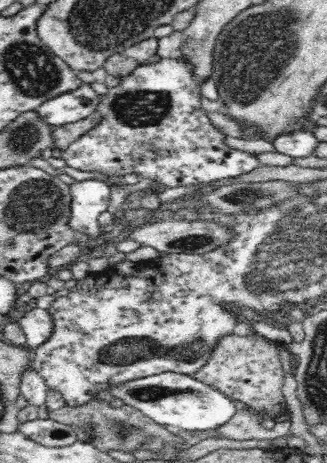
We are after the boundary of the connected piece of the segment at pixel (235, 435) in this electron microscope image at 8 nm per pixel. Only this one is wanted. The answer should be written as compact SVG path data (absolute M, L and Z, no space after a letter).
M240 408L227 424L223 424L219 428L213 428L212 431L214 431L215 437L232 440L273 440L277 437L284 437L289 432L291 419L280 422L271 430L268 430L256 418L256 413L253 414Z

